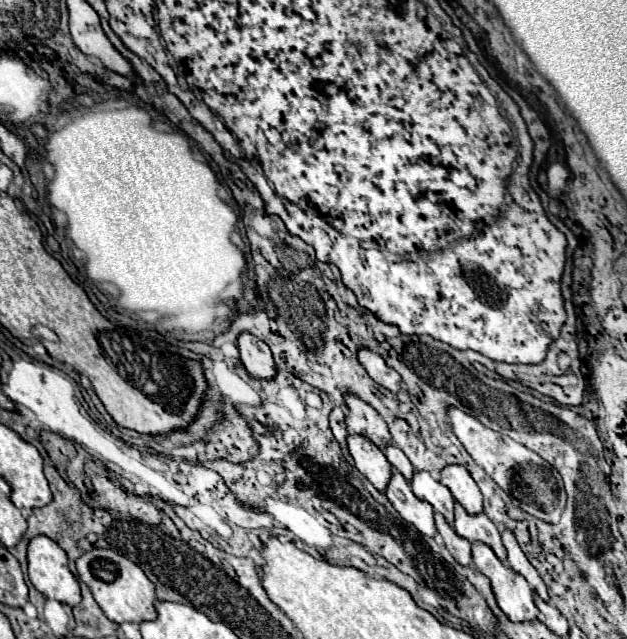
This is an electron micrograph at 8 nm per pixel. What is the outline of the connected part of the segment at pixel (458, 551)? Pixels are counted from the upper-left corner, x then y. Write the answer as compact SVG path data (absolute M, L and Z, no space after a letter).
M435 512L435 526L437 526L437 532L441 534L447 550L451 552L451 556L459 562L459 564L471 564L471 554L469 554L469 540L459 536L455 532L455 528L451 524L447 524L445 516Z

